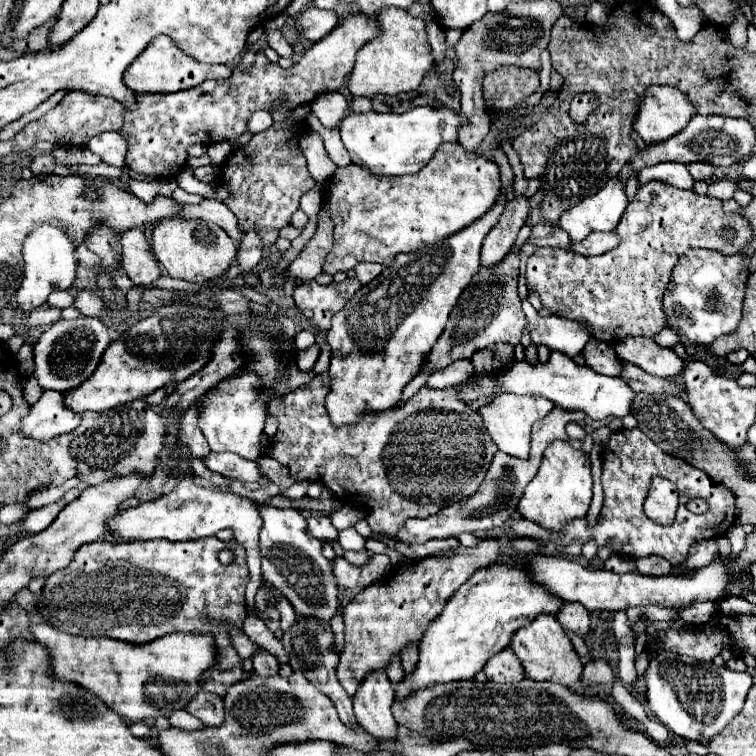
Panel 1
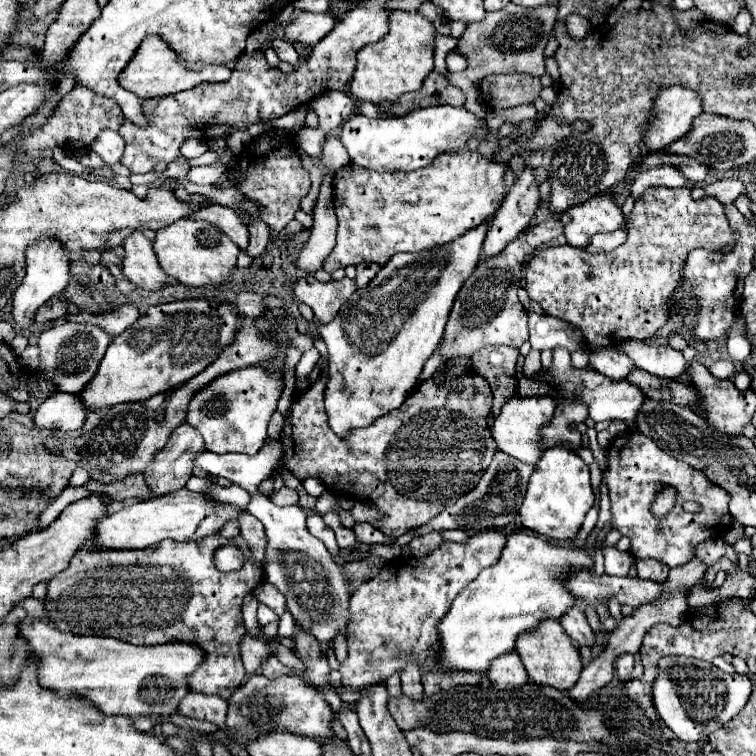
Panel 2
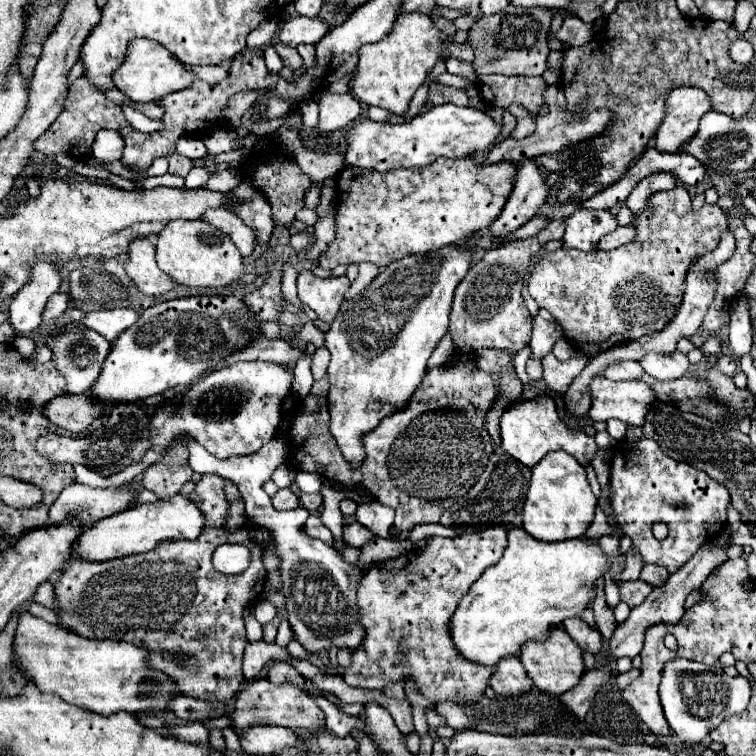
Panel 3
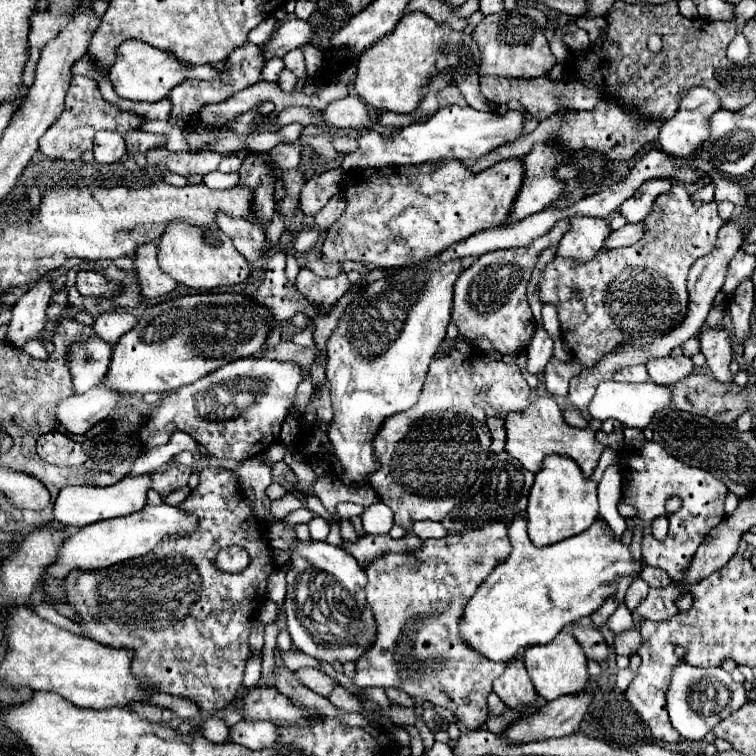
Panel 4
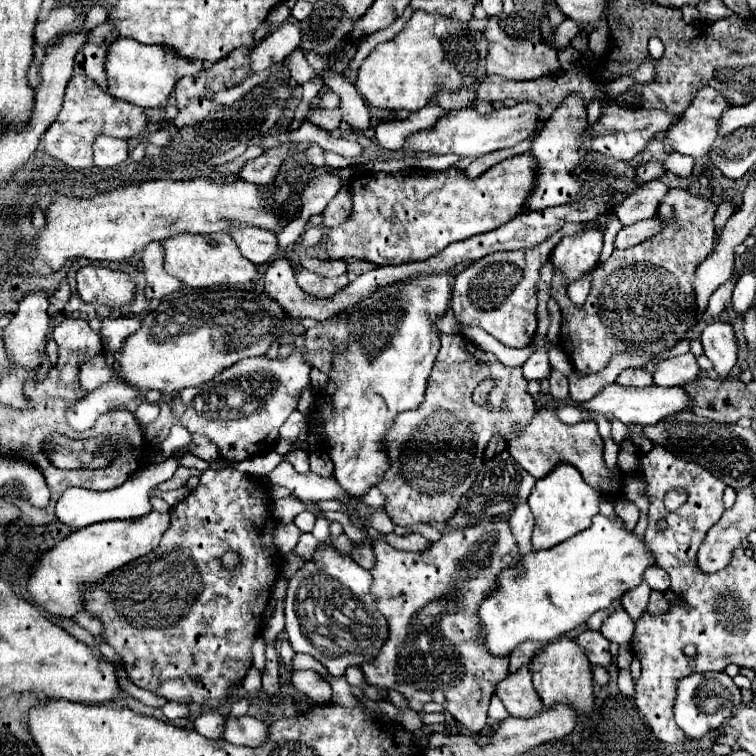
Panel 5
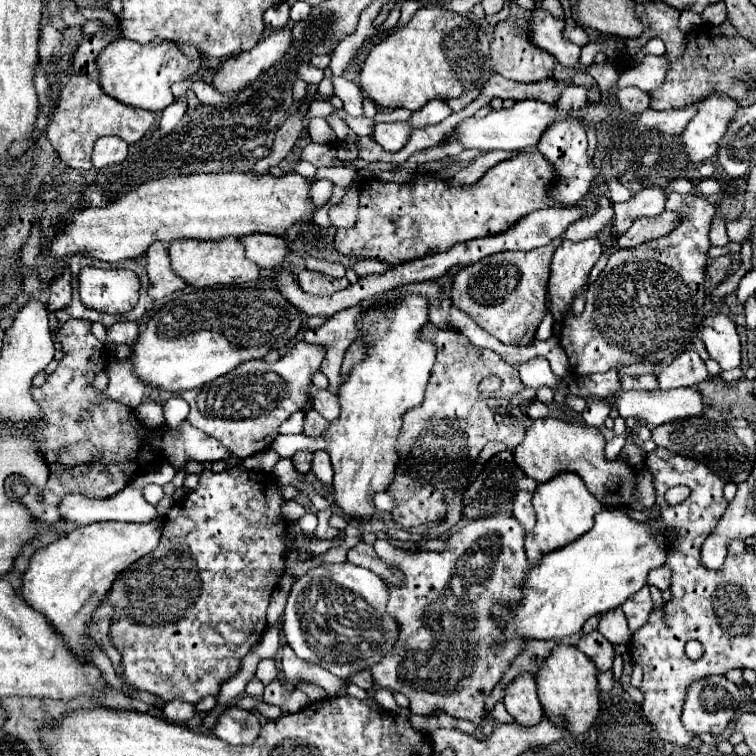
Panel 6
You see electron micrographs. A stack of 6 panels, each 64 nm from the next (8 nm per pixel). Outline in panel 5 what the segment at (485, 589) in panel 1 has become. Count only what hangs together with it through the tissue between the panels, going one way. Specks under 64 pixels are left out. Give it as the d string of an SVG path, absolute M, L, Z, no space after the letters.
M520 502L512 516L510 516L512 534L516 536L516 542L522 550L522 560L514 564L512 568L502 570L498 576L498 592L490 594L478 610L480 624L484 628L484 644L494 656L506 656L516 646L520 646L526 640L540 640L540 642L554 642L558 636L568 634L570 630L584 624L596 610L606 610L614 600L622 598L626 592L636 588L642 582L644 570L648 566L654 566L654 556L648 550L646 542L638 538L634 532L626 530L626 524L622 518L606 518L602 514L596 514L592 520L592 526L570 540L566 540L554 548L544 552L532 552L530 548L530 536L534 528L534 516L530 512L528 502Z

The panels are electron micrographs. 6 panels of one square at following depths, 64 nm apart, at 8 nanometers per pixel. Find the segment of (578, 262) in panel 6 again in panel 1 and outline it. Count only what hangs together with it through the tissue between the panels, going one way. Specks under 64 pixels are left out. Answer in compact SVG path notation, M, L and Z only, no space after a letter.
M610 180L598 194L584 198L560 216L560 226L572 242L582 242L590 232L612 232L628 206L620 180Z

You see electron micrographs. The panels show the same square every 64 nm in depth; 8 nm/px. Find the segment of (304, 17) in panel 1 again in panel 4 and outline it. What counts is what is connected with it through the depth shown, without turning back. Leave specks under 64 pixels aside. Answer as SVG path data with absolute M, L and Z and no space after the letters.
M288 18L272 34L272 38L260 48L264 62L270 58L282 58L286 52L304 46L312 38L312 26L300 18Z

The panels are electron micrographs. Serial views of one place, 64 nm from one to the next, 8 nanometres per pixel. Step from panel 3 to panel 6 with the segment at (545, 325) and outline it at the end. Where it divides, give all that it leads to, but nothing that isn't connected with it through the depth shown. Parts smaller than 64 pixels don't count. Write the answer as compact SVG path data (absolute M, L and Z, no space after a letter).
M536 356L524 364L518 366L518 372L520 372L520 380L526 388L540 388L540 386L548 386L552 390L560 388L560 384L568 384L564 378L560 380L552 370L550 370L550 364L546 358L542 356Z

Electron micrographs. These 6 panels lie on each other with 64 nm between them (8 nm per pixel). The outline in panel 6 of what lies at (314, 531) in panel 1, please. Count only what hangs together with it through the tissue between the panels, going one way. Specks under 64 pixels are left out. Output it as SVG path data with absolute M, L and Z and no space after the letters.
M322 510L322 512L318 512L316 516L318 516L318 528L316 528L318 538L322 538L322 540L334 538L334 536L336 536L336 530L328 526L328 518L332 516L332 510Z

